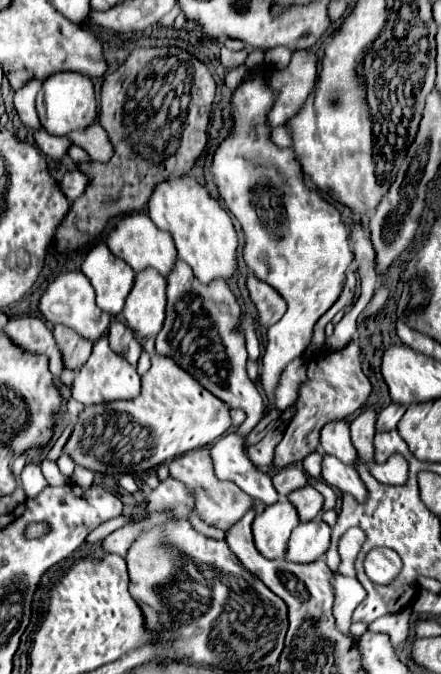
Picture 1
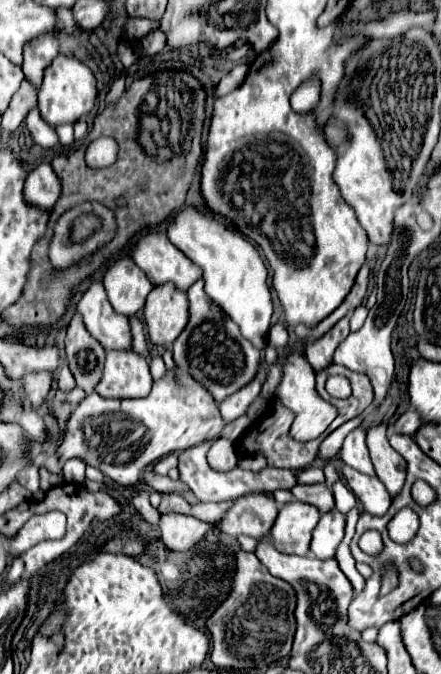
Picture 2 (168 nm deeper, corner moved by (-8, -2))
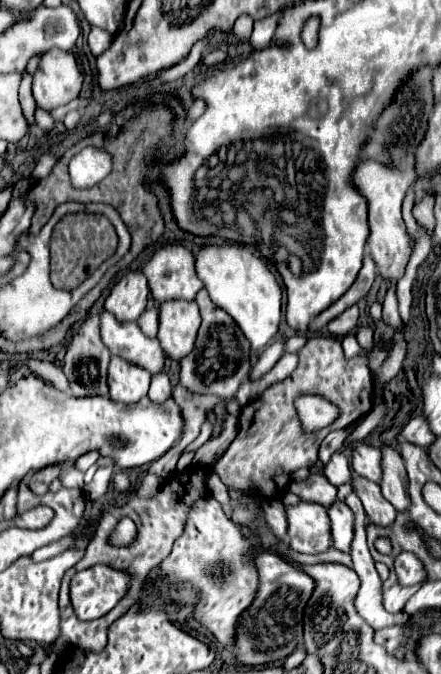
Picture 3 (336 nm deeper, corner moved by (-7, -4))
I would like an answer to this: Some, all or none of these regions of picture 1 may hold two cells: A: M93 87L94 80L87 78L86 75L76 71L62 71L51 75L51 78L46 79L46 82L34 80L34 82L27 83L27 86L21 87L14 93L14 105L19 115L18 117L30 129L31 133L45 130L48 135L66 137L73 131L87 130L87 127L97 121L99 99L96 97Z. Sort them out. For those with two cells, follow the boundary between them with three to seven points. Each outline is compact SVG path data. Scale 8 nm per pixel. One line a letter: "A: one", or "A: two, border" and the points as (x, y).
A: two, border (42, 82), (35, 97), (35, 110), (42, 129)

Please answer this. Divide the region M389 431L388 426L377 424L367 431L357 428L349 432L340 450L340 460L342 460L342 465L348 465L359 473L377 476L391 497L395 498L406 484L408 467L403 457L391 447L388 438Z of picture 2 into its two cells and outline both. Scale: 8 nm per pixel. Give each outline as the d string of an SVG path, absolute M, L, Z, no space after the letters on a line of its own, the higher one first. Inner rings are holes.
M377 424L366 431L366 444L376 476L385 485L392 498L400 493L406 484L407 463L389 443L390 428Z
M357 428L347 434L340 450L340 460L342 460L342 465L348 465L359 473L376 476L366 444L366 431L363 429Z

